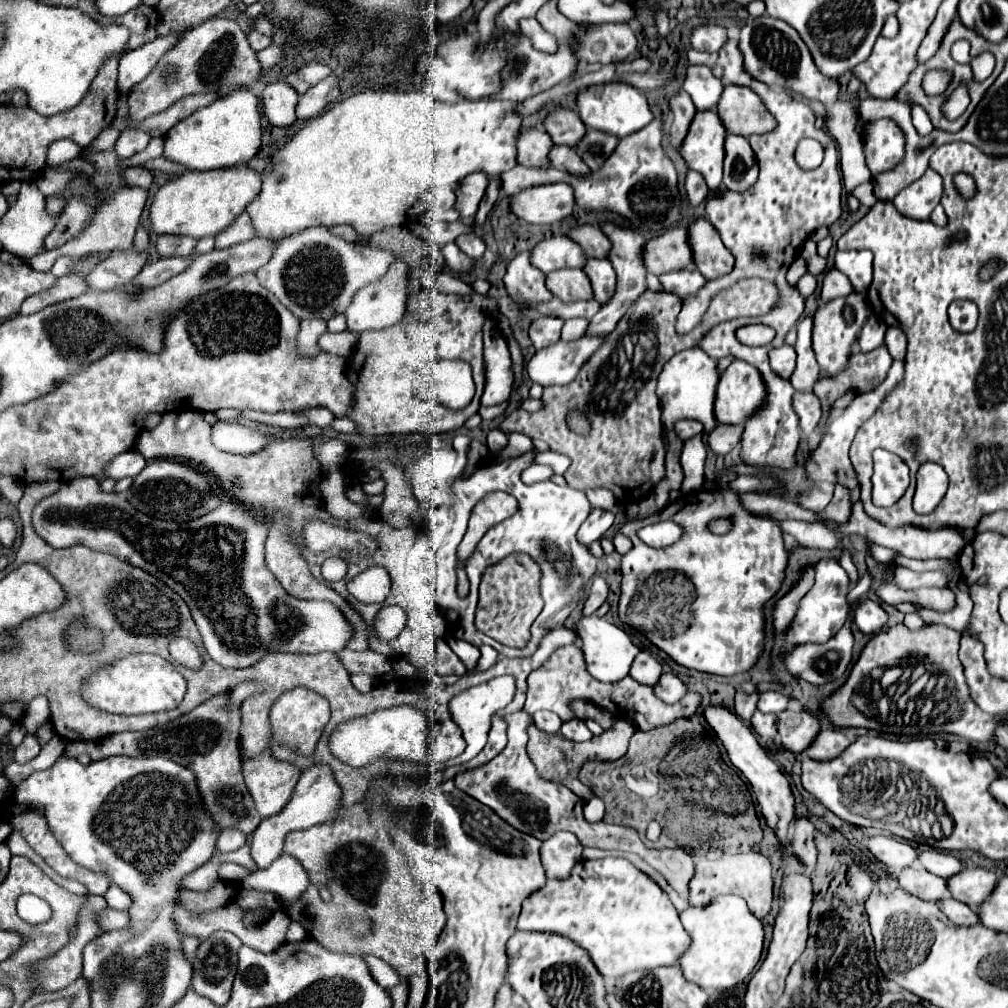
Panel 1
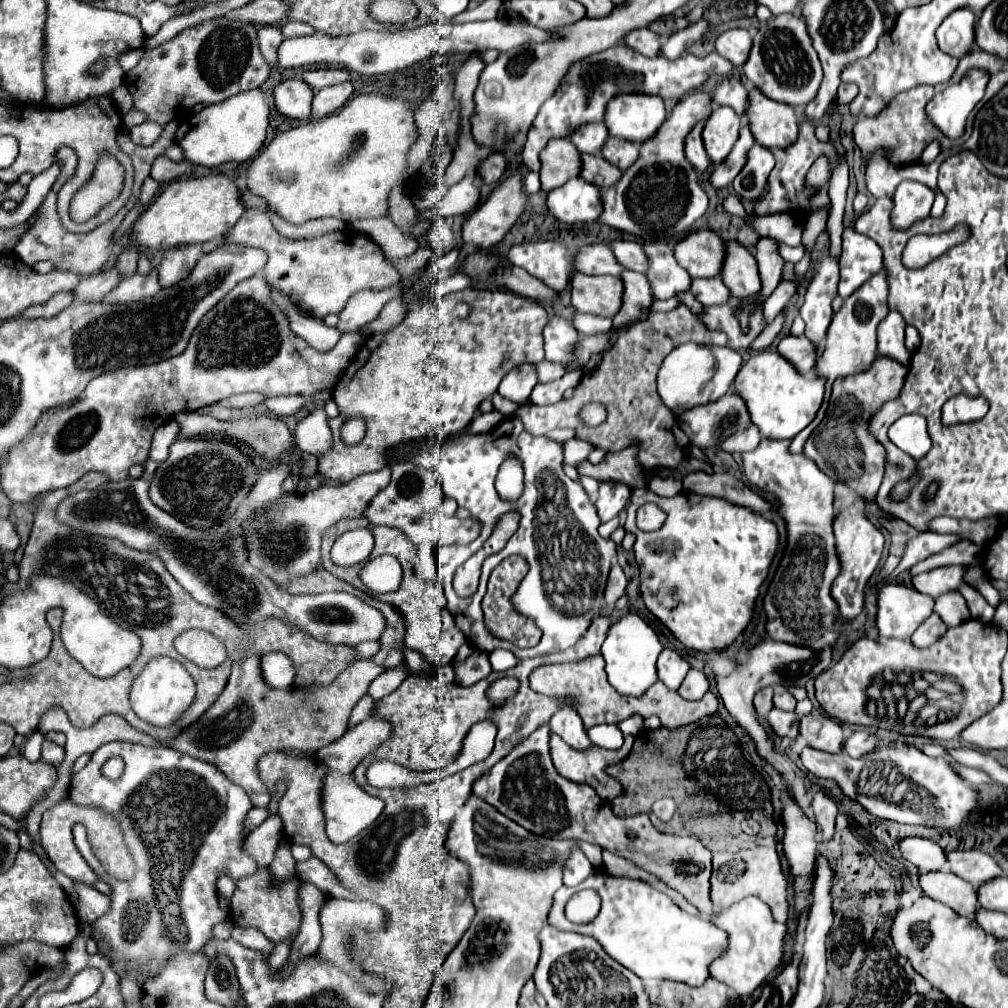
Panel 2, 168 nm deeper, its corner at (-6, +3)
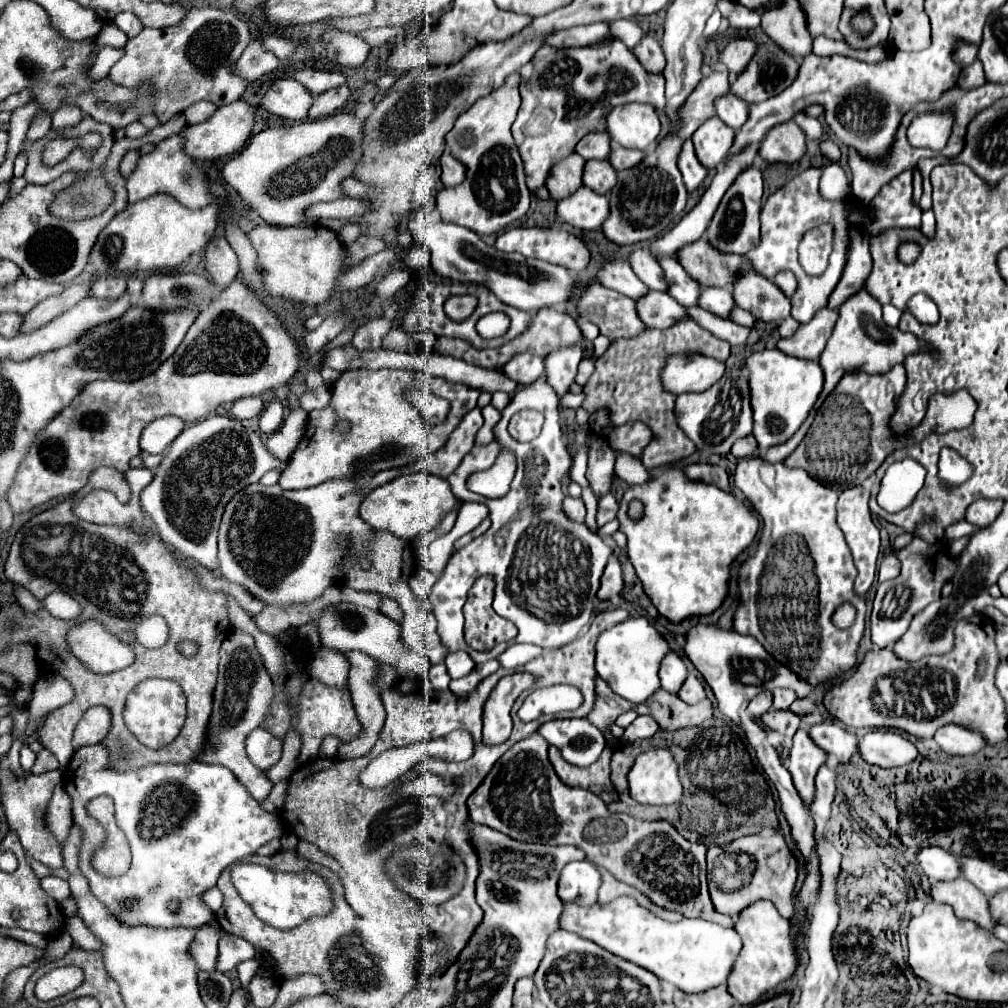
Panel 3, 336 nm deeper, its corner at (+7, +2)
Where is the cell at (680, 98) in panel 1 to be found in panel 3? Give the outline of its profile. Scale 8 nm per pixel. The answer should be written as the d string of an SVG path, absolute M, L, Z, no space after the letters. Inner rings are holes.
M690 139L684 141L682 151L678 155L678 169L684 177L684 185L686 185L688 191L694 191L696 187L700 187L700 183L708 175L708 169L696 159L696 153L694 153L694 147L692 147Z

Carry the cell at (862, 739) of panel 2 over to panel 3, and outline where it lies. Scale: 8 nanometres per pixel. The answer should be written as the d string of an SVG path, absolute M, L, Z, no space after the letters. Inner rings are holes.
M872 731L858 741L858 753L864 761L880 767L898 767L916 759L916 747L894 731Z

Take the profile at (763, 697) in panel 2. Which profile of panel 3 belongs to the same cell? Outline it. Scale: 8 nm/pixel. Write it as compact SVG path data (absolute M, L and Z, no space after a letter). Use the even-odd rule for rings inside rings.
M762 691L762 693L758 693L758 695L750 701L748 713L758 719L758 717L760 717L764 711L768 711L770 707L772 707L772 693L770 693L770 691Z

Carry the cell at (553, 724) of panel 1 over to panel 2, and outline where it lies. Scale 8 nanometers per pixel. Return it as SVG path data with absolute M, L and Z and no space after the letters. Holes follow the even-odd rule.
M563 708L557 714L553 714L549 726L553 734L561 736L575 750L589 750L595 746L587 734L585 724L581 722L581 716L571 708Z

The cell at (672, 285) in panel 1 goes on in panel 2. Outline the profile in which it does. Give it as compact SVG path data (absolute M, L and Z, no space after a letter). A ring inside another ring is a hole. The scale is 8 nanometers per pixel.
M695 278L691 292L703 306L715 306L721 302L729 302L731 298L731 292L721 278Z

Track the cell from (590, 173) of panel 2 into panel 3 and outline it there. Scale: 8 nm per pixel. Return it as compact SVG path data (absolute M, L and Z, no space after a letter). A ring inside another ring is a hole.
M586 161L582 183L596 193L608 193L612 183L616 183L616 171L608 161Z

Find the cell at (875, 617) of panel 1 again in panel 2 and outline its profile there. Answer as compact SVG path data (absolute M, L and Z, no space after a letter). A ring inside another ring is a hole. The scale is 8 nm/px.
M883 584L879 590L877 630L881 638L907 640L933 614L935 598L905 584Z

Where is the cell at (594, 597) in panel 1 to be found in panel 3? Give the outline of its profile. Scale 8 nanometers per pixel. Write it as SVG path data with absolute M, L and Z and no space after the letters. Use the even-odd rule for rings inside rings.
M610 557L608 559L608 565L604 569L604 575L600 579L600 589L598 589L598 599L608 599L610 595L616 595L620 593L624 587L624 581L622 581L622 569L620 569L620 563L616 557Z

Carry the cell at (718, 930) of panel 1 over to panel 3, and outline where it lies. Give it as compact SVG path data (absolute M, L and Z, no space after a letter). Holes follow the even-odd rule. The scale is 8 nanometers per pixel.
M756 901L738 913L734 929L742 939L742 949L726 979L730 995L742 1005L758 1003L768 989L788 979L796 969L796 937L790 937L790 921L780 917L770 901Z

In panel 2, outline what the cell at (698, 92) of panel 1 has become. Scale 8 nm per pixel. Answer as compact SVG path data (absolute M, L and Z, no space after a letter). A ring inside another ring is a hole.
M721 80L713 92L713 102L719 106L731 106L739 116L747 112L749 92L739 80Z

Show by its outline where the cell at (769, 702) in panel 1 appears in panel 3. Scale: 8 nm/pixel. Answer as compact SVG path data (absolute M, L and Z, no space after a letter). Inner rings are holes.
M776 689L774 691L774 709L788 709L790 703L796 699L796 693L792 689Z

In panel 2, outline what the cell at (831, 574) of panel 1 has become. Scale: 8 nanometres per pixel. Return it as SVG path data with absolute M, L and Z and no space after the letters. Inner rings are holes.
M857 498L851 506L843 508L835 518L835 538L837 538L837 552L841 558L841 574L835 578L831 594L835 602L839 604L839 614L845 620L853 620L861 610L865 602L865 588L873 572L877 570L877 564L883 554L885 536L883 532L867 518L865 500Z

